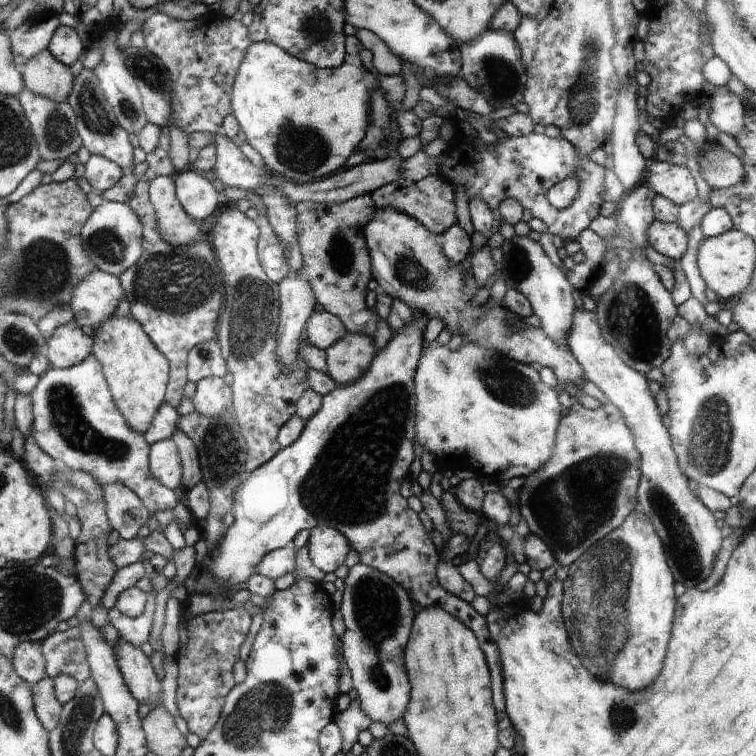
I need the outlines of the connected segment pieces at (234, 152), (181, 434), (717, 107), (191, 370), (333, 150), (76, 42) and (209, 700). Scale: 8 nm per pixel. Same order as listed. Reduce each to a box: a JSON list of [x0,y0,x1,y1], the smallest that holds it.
[[213,133,270,193],[171,431,203,492],[708,87,744,136],[186,340,228,382],[232,42,377,184],[47,25,87,67],[175,608,250,741]]

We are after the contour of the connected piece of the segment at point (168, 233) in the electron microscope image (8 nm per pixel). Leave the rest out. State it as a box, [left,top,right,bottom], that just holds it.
[150,176,206,248]

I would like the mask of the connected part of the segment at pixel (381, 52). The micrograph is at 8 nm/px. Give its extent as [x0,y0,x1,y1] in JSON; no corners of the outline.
[353,29,402,76]

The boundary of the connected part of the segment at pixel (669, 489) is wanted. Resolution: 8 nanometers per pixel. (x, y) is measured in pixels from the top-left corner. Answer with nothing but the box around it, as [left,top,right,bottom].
[565,308,722,588]

